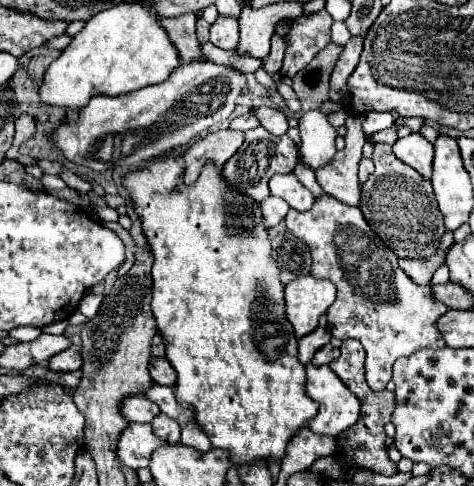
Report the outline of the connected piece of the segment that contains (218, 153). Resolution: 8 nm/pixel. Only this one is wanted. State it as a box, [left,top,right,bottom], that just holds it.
[182,130,244,184]

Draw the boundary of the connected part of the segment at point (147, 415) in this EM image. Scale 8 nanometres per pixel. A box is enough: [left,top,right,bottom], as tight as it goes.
[120,396,158,422]

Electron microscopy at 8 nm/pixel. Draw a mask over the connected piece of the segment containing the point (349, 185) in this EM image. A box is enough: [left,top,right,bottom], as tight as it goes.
[316,116,366,206]

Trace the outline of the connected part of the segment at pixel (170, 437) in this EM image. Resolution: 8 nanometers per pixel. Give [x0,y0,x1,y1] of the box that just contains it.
[150,414,180,444]

